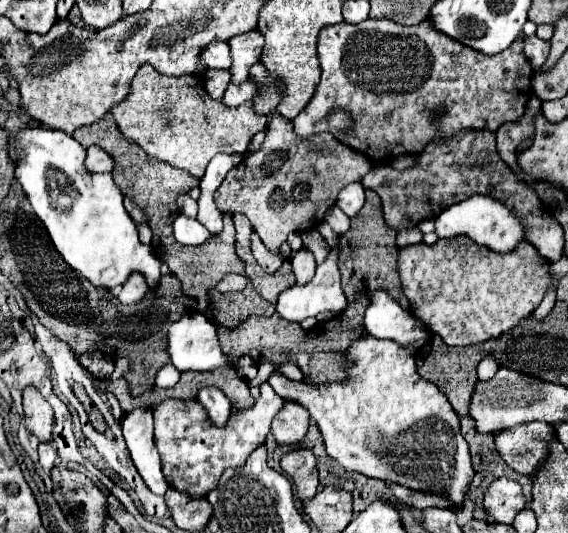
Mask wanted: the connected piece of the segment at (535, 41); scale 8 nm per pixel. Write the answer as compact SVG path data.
M536 35L524 37L524 53L530 59L530 63L534 67L538 67L538 65L542 65L546 61L546 55L550 53L550 43L538 39Z

